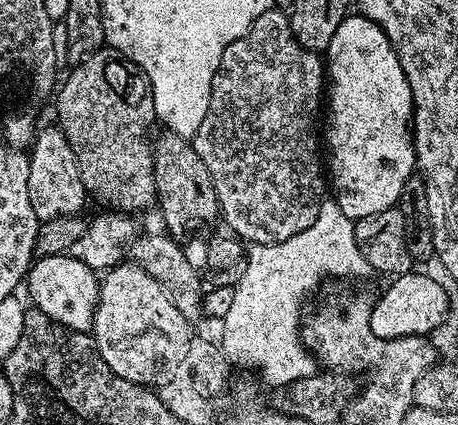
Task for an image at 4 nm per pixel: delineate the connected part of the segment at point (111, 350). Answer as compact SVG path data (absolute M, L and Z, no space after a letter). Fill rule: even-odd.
M116 264L106 274L108 277L102 278L99 305L95 309L95 322L91 324L90 332L96 351L118 377L143 383L146 377L154 375L159 361L182 354L189 340L189 323L181 311L173 307L157 279L150 277L140 265L126 264Z

